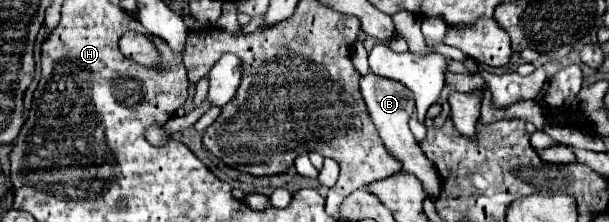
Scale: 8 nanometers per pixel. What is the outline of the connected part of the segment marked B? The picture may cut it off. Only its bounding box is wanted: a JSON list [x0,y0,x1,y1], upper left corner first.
[359,74,441,198]

